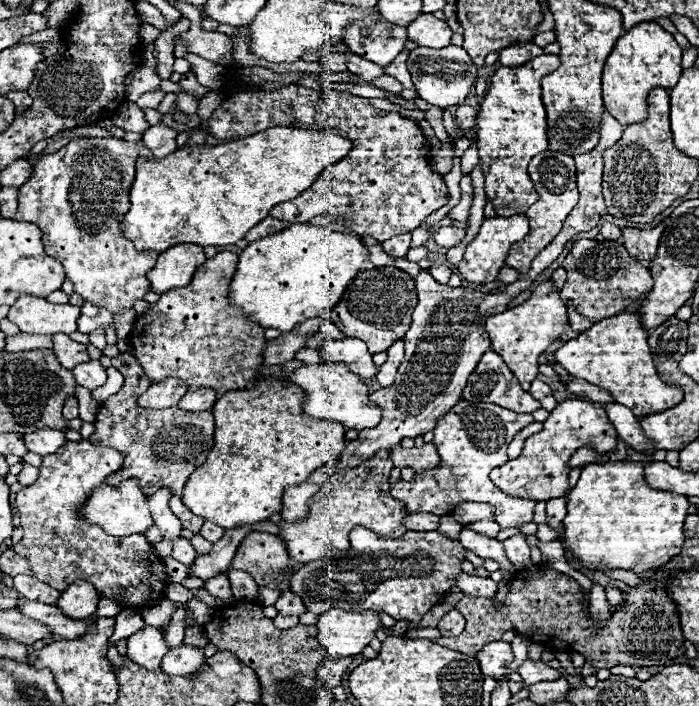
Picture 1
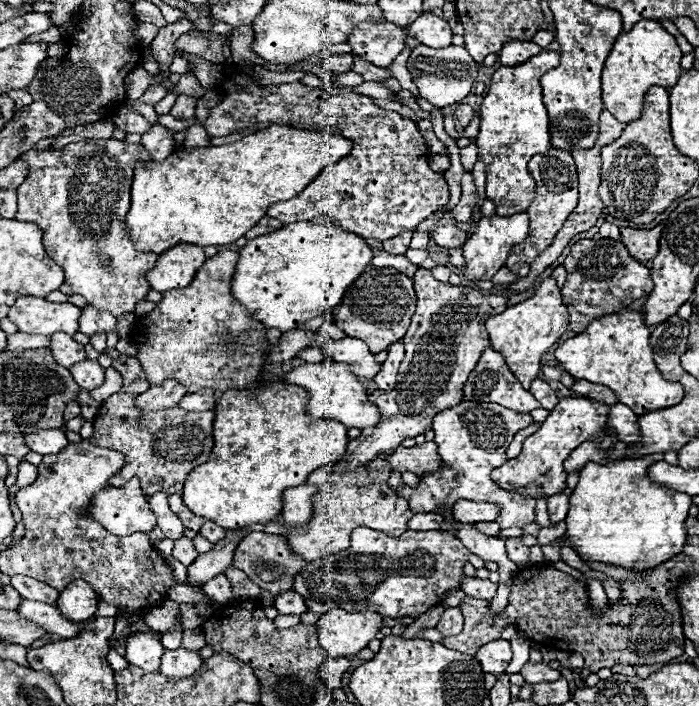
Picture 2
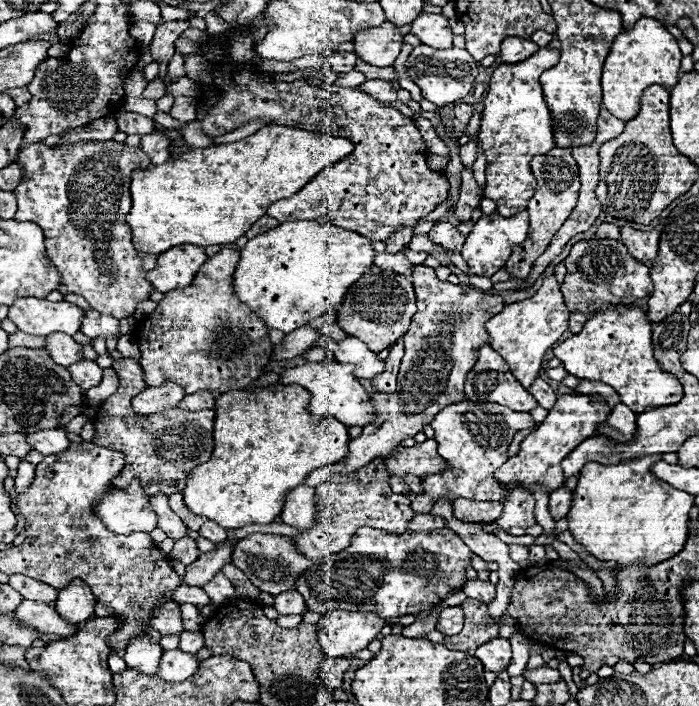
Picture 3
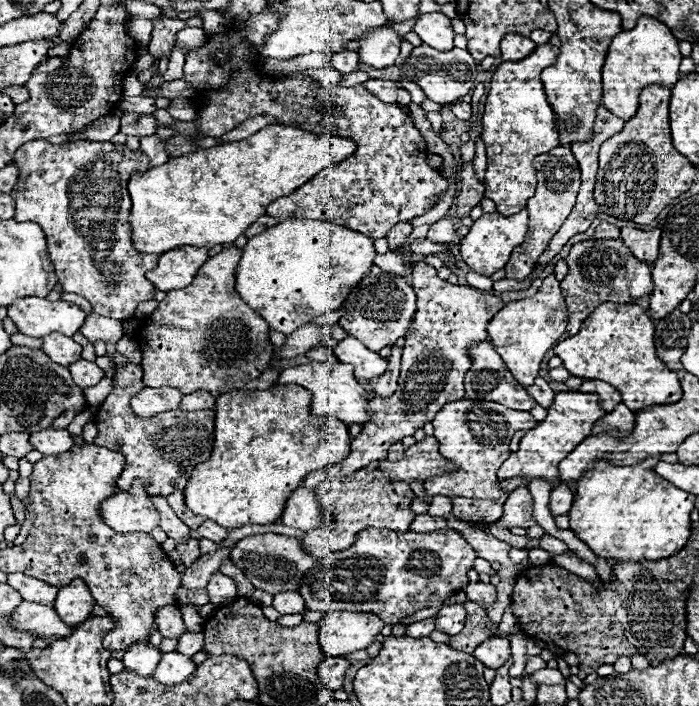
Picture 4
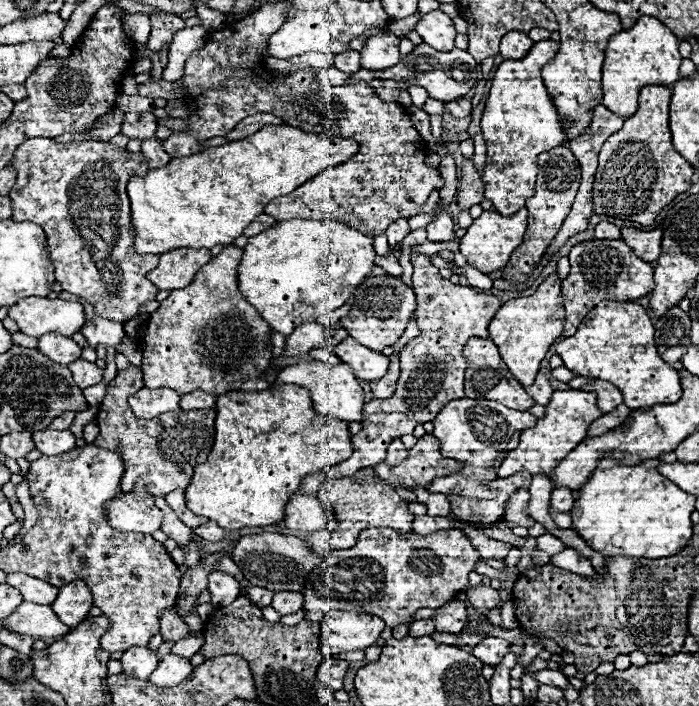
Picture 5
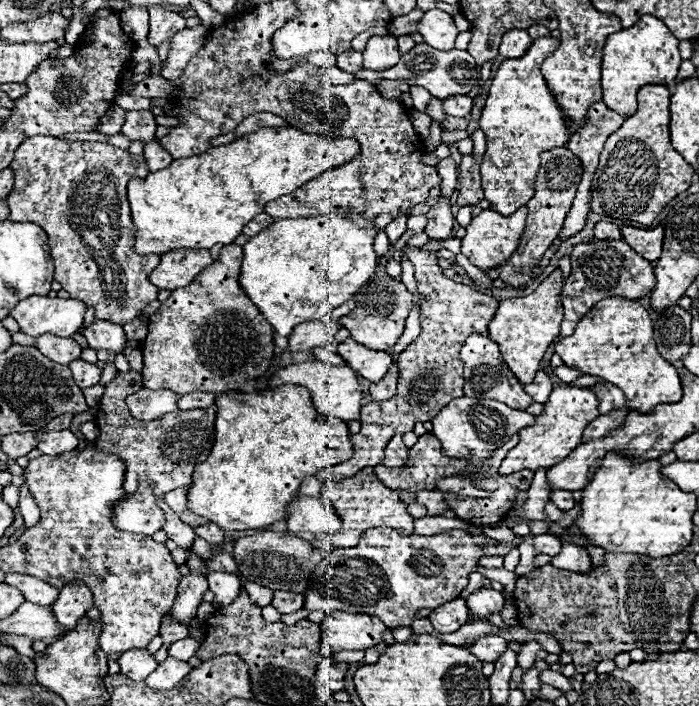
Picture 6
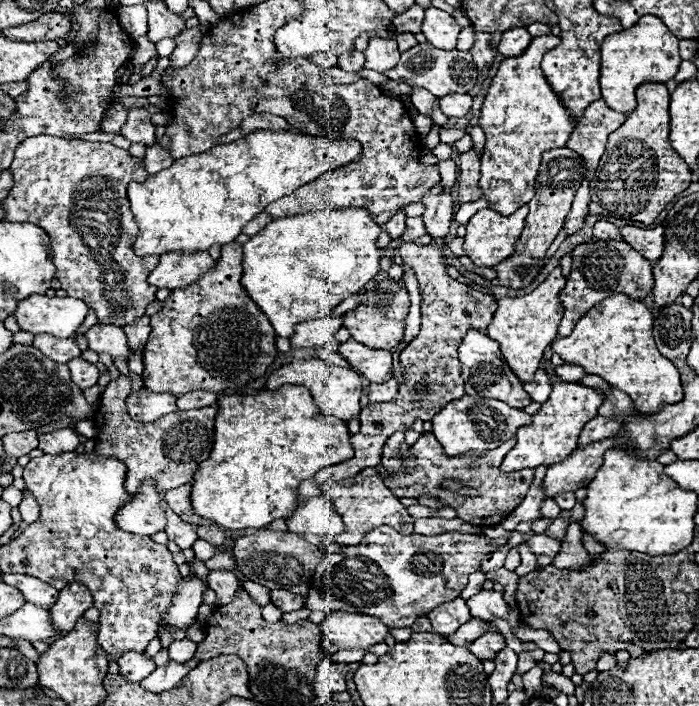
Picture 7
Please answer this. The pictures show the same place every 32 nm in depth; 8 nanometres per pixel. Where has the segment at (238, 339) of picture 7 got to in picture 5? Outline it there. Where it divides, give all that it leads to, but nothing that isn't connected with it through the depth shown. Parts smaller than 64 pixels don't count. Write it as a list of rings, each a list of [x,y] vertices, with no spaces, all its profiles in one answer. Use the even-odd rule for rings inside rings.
[[[222,248],[222,252],[216,258],[212,258],[210,264],[202,266],[202,270],[196,274],[190,286],[182,290],[172,290],[170,296],[160,302],[160,308],[154,314],[150,314],[148,328],[142,338],[142,372],[146,388],[172,388],[178,394],[190,394],[194,390],[226,394],[230,390],[240,390],[244,382],[264,374],[274,354],[274,344],[270,340],[272,328],[238,290],[240,258],[242,248]]]

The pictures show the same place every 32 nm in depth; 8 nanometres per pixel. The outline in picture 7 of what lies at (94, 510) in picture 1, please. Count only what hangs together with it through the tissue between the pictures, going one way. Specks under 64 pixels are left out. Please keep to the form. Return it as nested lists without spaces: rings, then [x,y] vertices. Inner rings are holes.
[[[146,480],[136,496],[118,510],[116,514],[116,524],[132,534],[142,534],[142,536],[152,536],[156,532],[162,532],[166,528],[166,514],[160,506],[162,498],[160,492],[156,490],[154,480]]]

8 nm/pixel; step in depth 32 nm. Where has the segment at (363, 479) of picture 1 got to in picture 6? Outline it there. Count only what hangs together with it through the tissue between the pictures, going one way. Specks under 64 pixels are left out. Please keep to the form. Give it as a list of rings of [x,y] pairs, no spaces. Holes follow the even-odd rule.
[[[364,468],[360,470],[356,476],[352,478],[344,478],[344,480],[326,480],[322,484],[322,494],[324,500],[328,500],[334,506],[334,512],[342,518],[342,530],[338,532],[338,538],[334,538],[334,534],[318,534],[316,536],[316,550],[324,552],[330,546],[336,548],[352,548],[358,544],[358,538],[362,536],[362,532],[366,532],[368,528],[378,528],[378,526],[390,526],[396,528],[400,534],[412,534],[412,522],[414,518],[406,512],[406,504],[400,502],[398,494],[392,490],[384,490],[384,484],[376,478],[372,468]]]

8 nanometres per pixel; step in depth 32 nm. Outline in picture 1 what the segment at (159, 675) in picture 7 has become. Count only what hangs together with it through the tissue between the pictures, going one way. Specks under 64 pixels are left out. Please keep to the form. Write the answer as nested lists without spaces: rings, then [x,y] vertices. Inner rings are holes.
[[[180,646],[174,650],[168,650],[166,656],[162,658],[162,672],[168,676],[188,676],[198,672],[198,668],[204,664],[204,654],[202,648],[190,648],[190,646]]]

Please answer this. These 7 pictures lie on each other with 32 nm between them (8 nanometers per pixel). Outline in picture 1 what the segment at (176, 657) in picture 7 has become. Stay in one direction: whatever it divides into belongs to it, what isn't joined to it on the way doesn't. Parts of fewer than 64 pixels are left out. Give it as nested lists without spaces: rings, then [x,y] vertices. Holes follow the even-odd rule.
[[[194,626],[194,628],[188,628],[184,632],[184,644],[186,646],[194,646],[194,648],[204,648],[208,644],[208,640],[206,640],[202,628],[200,626]]]

